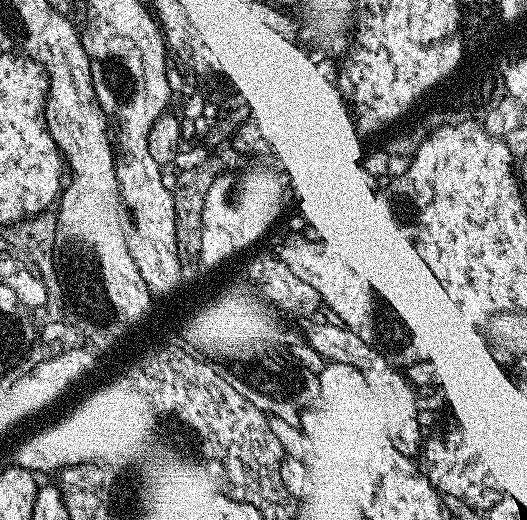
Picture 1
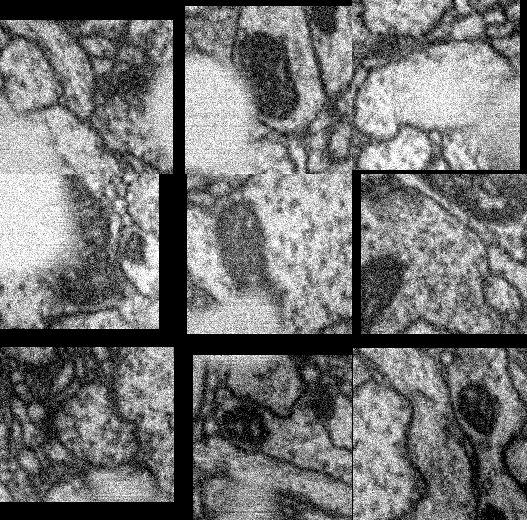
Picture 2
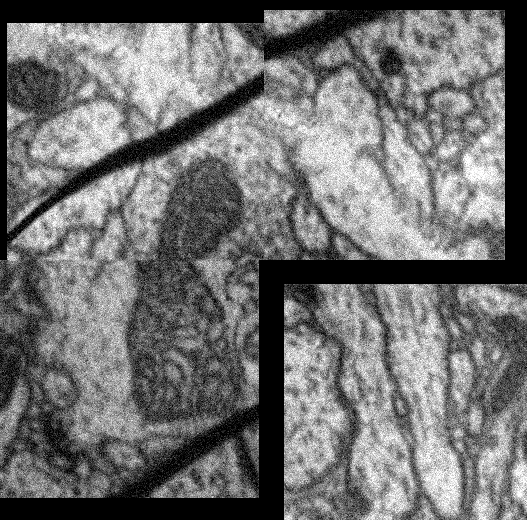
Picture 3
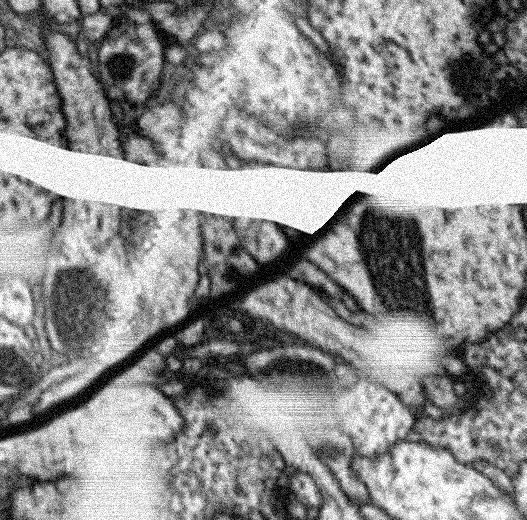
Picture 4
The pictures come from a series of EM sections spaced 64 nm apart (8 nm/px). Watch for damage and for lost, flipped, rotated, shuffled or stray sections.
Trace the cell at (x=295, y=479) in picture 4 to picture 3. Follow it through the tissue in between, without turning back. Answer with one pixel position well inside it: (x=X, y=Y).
(x=311, y=231)

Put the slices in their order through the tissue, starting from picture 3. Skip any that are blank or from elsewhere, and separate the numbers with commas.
3, 1, 2, 4

